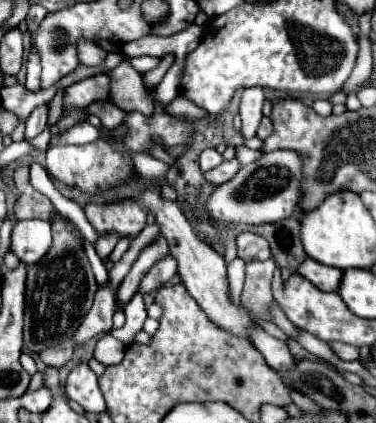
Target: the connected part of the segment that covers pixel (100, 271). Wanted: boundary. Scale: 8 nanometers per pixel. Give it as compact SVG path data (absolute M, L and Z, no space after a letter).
M83 236L81 239L83 239L83 249L87 251L87 257L89 257L89 261L91 261L93 273L95 273L95 277L97 277L97 283L99 283L99 285L109 285L109 271L107 271L105 263L103 263L101 257L97 255L95 247L91 247L89 242Z

